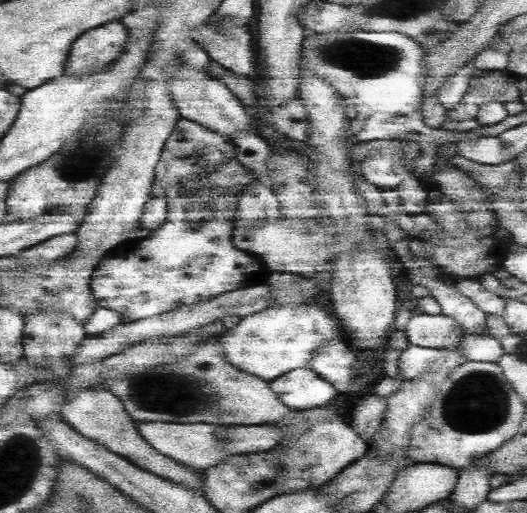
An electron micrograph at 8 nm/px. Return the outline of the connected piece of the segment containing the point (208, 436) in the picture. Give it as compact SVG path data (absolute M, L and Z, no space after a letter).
M135 420L134 424L139 434L151 447L156 448L163 455L170 456L178 463L205 470L210 466L220 464L227 456L227 453L220 447L219 439L217 439L217 433L220 431L219 425L168 423L163 421L143 422L140 420Z

